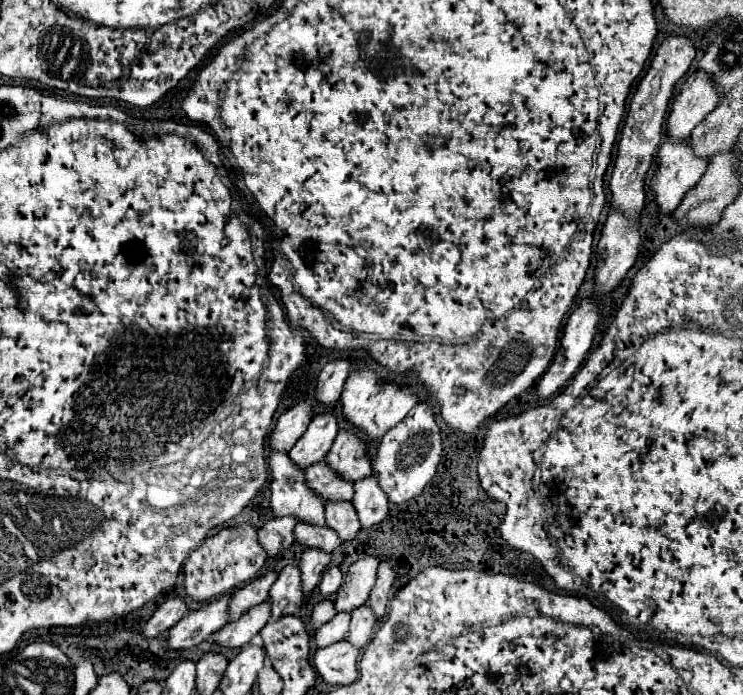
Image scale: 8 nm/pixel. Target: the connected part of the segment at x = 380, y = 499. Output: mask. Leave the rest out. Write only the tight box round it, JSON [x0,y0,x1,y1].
[352,476,388,528]

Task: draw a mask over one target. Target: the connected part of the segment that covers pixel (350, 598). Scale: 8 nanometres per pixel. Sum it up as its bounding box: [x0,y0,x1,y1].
[334,556,380,612]

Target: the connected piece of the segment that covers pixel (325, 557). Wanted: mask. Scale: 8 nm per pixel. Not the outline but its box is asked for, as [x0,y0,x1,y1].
[298,550,330,600]

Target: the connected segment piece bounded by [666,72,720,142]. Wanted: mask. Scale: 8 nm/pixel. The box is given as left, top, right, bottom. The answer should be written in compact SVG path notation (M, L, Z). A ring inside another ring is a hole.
M694 72L688 76L670 108L670 116L666 120L666 136L686 142L696 124L702 122L704 116L718 106L718 98L718 90L714 88L710 76L704 72Z

